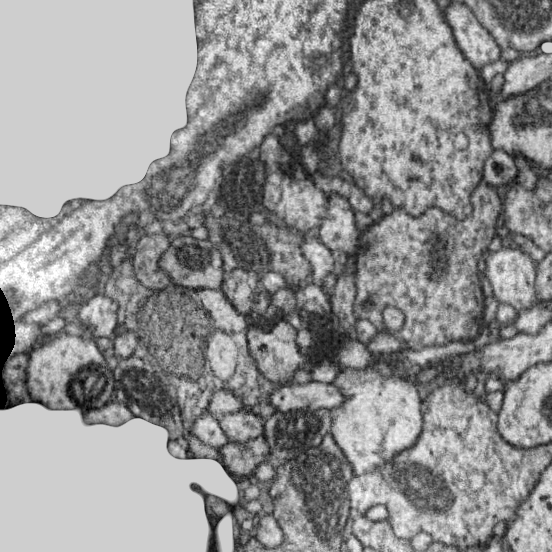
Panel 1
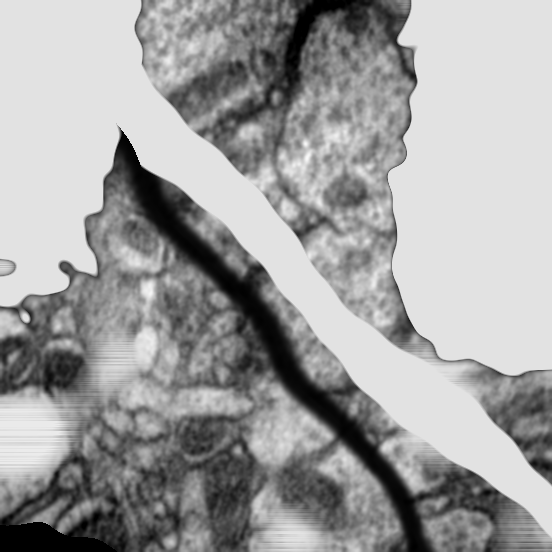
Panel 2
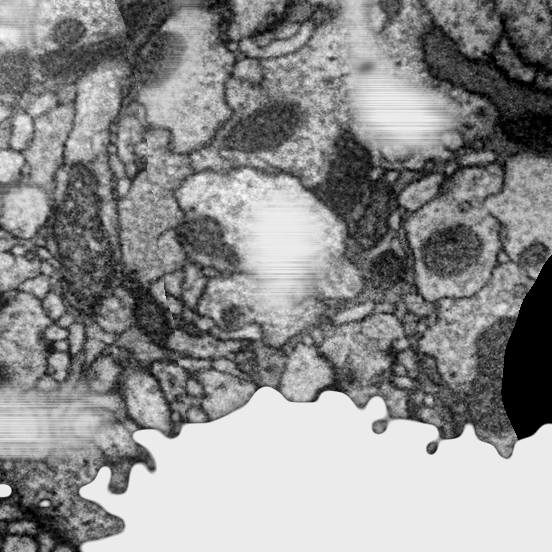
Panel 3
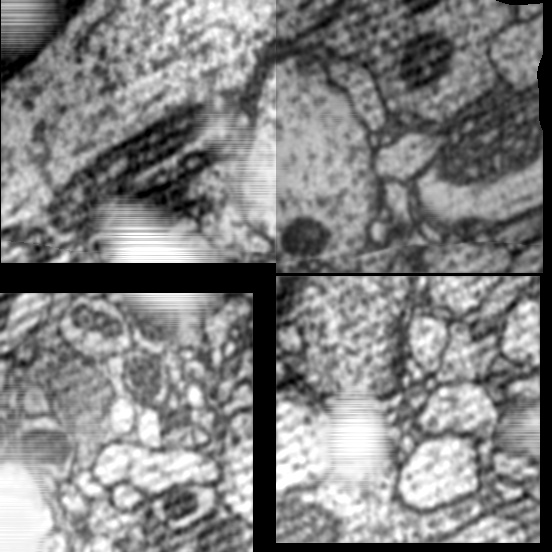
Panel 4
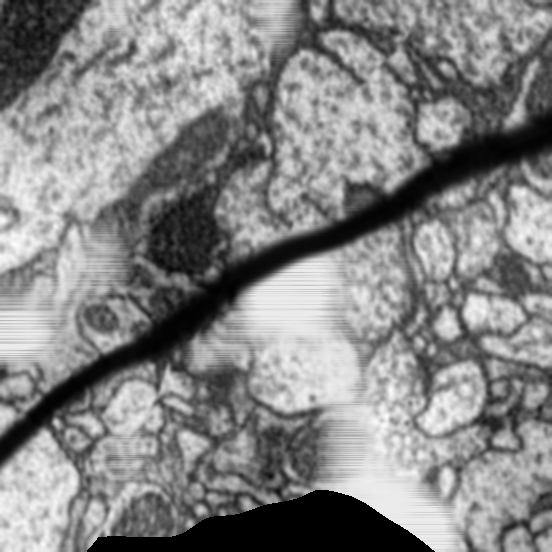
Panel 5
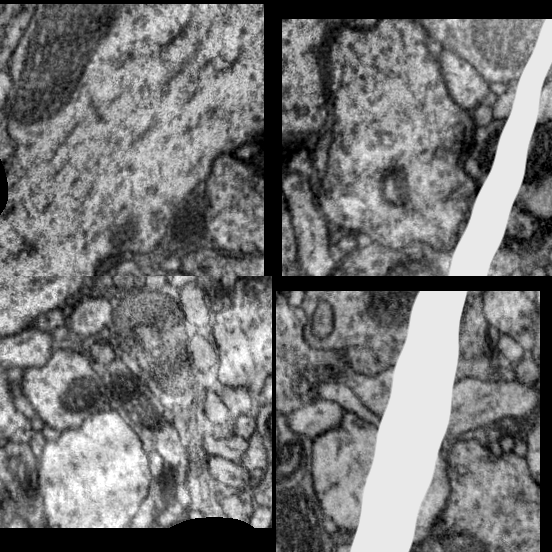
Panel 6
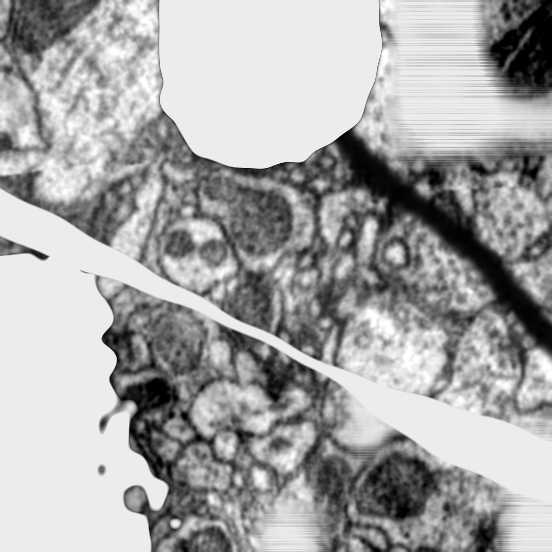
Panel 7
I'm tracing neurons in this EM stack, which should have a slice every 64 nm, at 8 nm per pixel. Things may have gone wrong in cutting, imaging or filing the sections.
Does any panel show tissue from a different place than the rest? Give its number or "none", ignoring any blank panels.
3

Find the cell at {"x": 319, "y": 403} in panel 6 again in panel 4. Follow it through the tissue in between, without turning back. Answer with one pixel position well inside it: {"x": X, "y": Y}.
{"x": 153, "y": 472}

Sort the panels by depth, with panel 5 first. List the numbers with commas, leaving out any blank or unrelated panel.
5, 7, 4, 2, 1, 6

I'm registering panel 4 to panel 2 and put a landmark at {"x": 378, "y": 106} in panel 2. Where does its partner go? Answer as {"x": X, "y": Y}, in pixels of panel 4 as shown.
{"x": 330, "y": 149}

